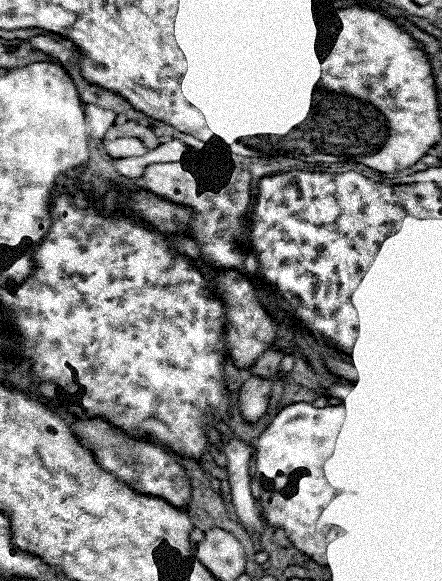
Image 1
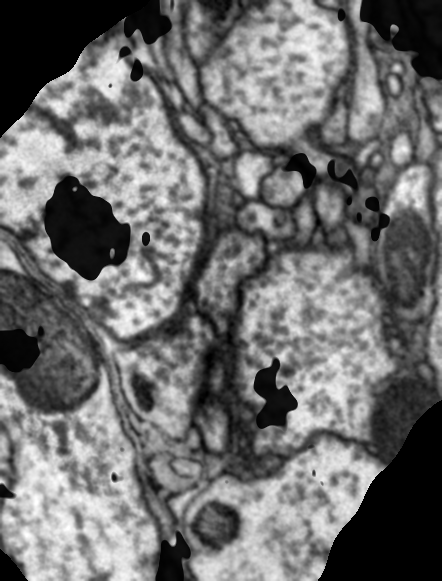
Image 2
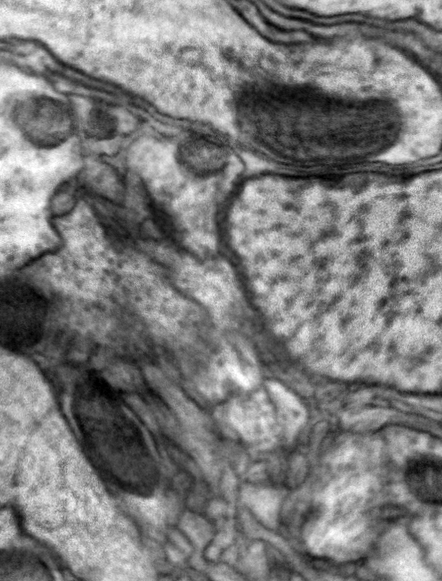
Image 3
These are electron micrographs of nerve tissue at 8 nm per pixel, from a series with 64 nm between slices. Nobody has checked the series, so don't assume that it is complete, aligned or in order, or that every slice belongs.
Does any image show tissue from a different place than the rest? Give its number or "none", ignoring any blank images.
none

